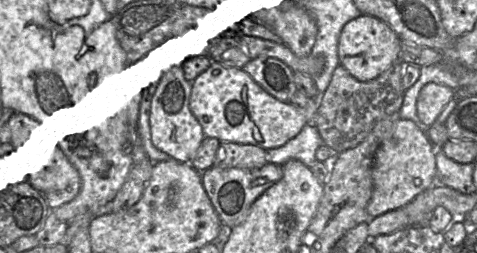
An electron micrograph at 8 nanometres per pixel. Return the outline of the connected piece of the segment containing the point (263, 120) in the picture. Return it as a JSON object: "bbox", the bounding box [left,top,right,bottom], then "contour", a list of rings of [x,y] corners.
{"bbox":[189,62,307,151],"contour":[[[211,62],[191,83],[189,108],[206,137],[220,142],[248,144],[265,151],[283,146],[307,125],[306,117],[289,103],[281,102],[262,89],[242,68]]]}

